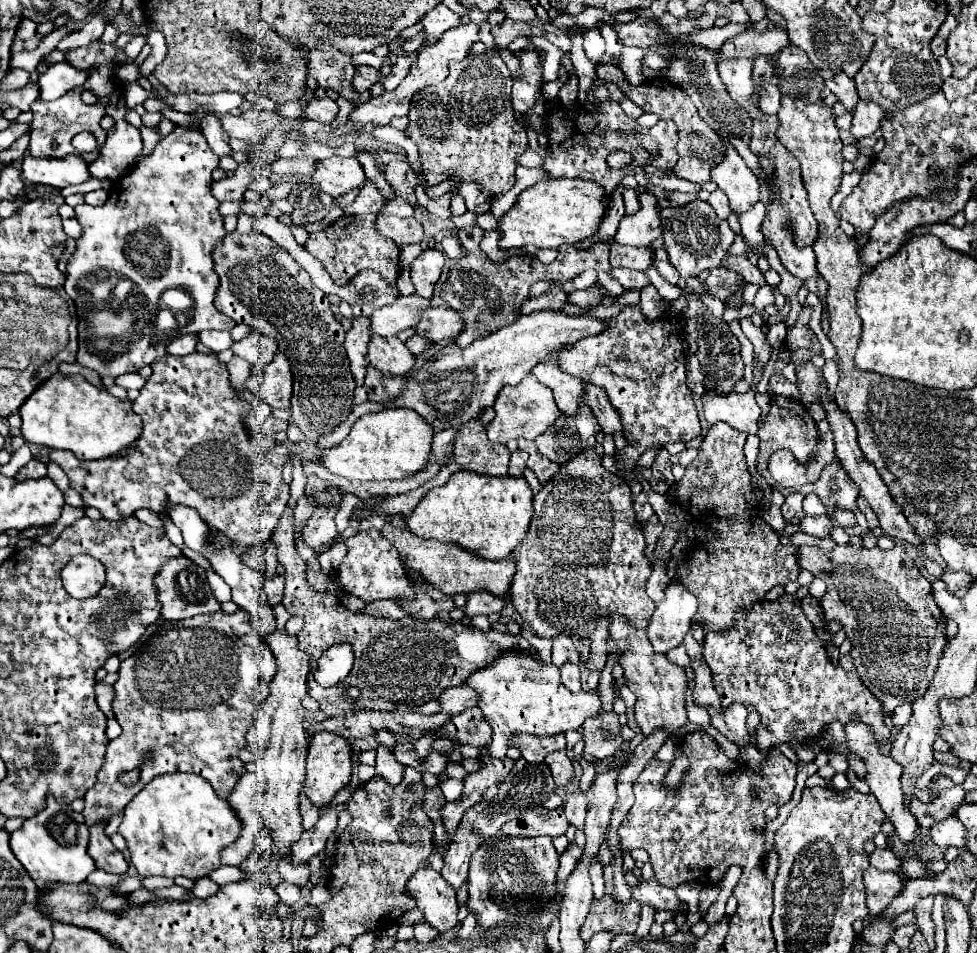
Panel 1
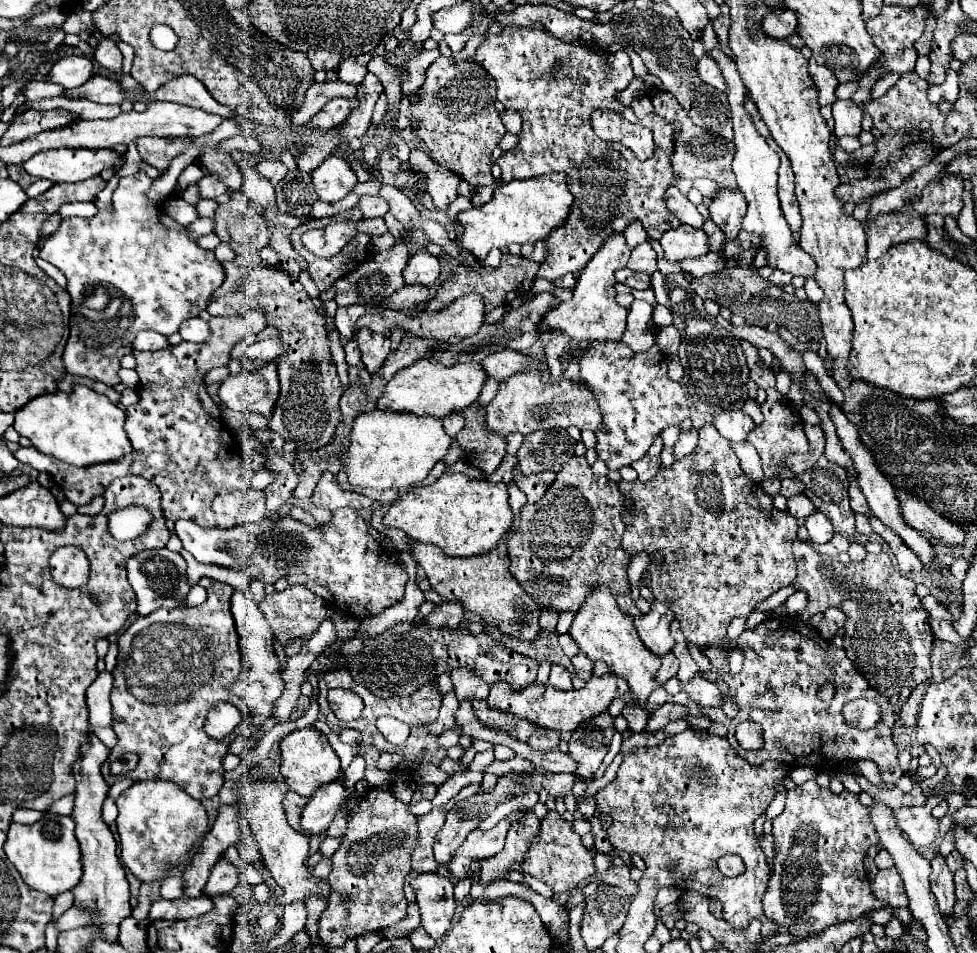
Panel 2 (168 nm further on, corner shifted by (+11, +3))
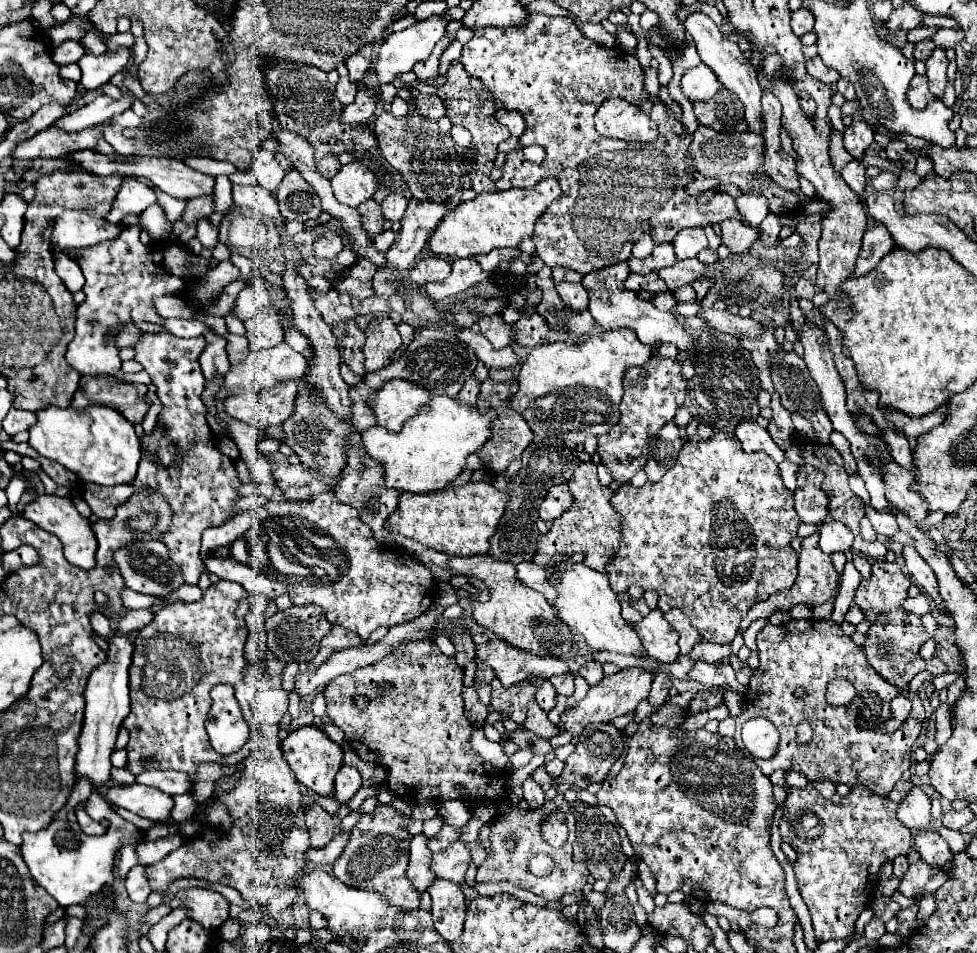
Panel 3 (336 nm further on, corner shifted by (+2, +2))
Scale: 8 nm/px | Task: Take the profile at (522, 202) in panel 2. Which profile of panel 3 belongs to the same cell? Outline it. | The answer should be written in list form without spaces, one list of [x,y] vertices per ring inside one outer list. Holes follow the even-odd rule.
[[[547,178],[539,182],[535,188],[511,188],[493,194],[479,194],[469,202],[461,202],[453,212],[449,212],[435,234],[429,240],[429,250],[435,256],[451,256],[451,258],[467,258],[489,254],[493,248],[519,246],[523,238],[529,238],[537,218],[547,210],[553,200],[561,198],[561,186],[557,178]]]

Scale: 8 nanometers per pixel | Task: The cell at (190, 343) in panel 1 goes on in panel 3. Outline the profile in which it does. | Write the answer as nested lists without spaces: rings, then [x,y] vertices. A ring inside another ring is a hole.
[[[123,324],[121,330],[115,334],[115,344],[119,348],[123,348],[123,346],[135,346],[133,342],[139,340],[139,334],[141,334],[141,330],[135,328],[133,324]]]

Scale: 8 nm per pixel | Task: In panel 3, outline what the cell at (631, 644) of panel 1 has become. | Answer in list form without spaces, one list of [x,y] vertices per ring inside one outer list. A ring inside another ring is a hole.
[[[559,564],[551,566],[553,578],[549,578],[549,584],[557,590],[553,608],[559,618],[569,628],[583,634],[587,644],[595,650],[613,650],[619,654],[633,654],[633,656],[645,654],[635,628],[621,618],[621,604],[617,600],[617,594],[611,590],[607,582],[607,576],[597,570],[591,570],[585,564],[571,564],[571,568],[557,574],[559,570],[557,566]]]

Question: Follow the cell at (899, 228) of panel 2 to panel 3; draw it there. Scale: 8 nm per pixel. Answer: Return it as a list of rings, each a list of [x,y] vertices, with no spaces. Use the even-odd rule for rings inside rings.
[[[879,224],[875,228],[867,230],[863,236],[861,254],[857,256],[857,266],[849,278],[853,278],[853,276],[859,278],[859,276],[865,276],[867,272],[871,272],[877,266],[877,262],[885,254],[889,254],[893,248],[895,248],[895,242],[893,242],[893,238],[885,226]]]

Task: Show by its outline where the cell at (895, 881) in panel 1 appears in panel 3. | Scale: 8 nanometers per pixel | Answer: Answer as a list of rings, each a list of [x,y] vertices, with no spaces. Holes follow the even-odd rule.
[[[917,860],[913,864],[909,864],[907,874],[901,878],[901,886],[899,892],[905,896],[915,896],[915,894],[929,894],[929,892],[937,892],[941,888],[941,884],[945,884],[945,870],[933,870],[933,866],[929,866],[923,860]]]

